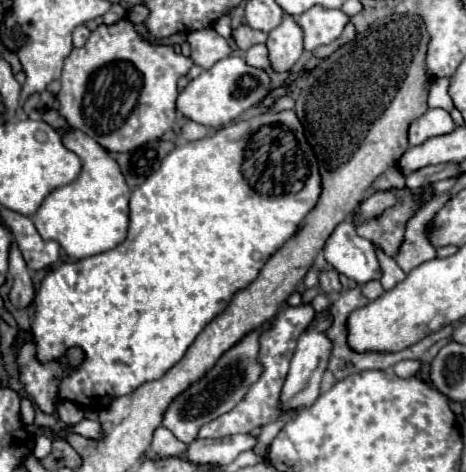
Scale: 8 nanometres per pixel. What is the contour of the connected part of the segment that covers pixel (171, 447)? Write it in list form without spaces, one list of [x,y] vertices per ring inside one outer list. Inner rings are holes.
[[[158,426],[154,430],[154,436],[152,436],[152,444],[150,448],[156,452],[156,454],[162,454],[162,456],[170,456],[170,454],[180,454],[186,450],[186,444],[180,442],[170,430]]]

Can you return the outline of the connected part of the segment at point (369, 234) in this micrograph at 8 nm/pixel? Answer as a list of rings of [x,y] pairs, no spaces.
[[[392,188],[392,192],[398,196],[398,204],[394,208],[386,210],[380,218],[356,226],[356,232],[360,236],[368,238],[370,242],[380,244],[384,248],[384,252],[394,258],[398,254],[398,246],[404,240],[404,224],[412,216],[412,210],[418,204],[420,196],[408,194],[406,188],[402,188],[402,190]]]

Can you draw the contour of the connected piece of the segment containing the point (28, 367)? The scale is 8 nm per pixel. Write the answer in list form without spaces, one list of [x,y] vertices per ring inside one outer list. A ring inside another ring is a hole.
[[[22,342],[20,346],[20,378],[32,396],[32,400],[38,404],[38,408],[44,414],[52,414],[52,404],[56,400],[58,392],[58,382],[60,378],[76,364],[82,362],[82,352],[80,350],[68,350],[66,358],[62,362],[50,362],[50,364],[40,364],[36,360],[36,350],[32,342]]]

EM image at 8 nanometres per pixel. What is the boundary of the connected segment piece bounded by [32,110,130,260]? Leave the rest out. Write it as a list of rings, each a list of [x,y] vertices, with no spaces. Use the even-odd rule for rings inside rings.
[[[44,110],[42,120],[48,122],[54,130],[66,130],[62,144],[82,160],[82,170],[72,184],[60,186],[46,196],[38,212],[32,216],[36,230],[44,240],[56,240],[74,260],[112,250],[126,238],[130,198],[126,180],[122,178],[116,160],[102,146],[98,146],[98,142],[88,138],[80,130],[70,128],[58,110]]]

